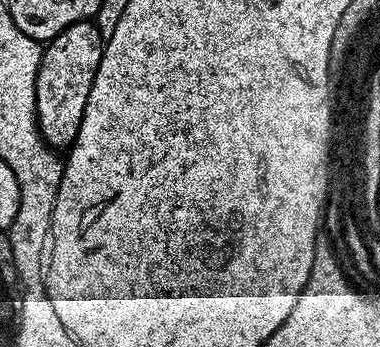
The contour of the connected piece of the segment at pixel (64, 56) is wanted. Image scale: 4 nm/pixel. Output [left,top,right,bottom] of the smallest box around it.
[35,21,105,149]

